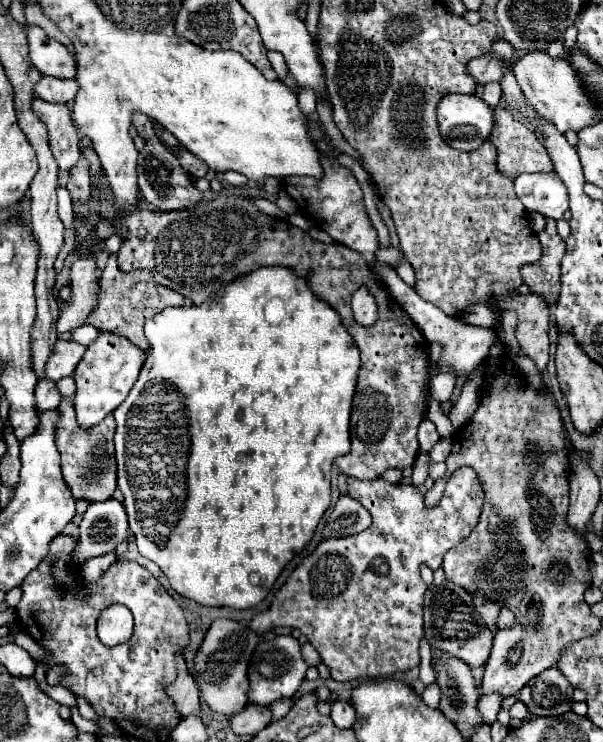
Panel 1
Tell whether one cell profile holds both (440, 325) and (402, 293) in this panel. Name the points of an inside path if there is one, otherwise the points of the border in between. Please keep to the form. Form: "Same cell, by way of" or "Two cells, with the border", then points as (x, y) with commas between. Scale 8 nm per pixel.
Same cell, by way of (421, 305)

